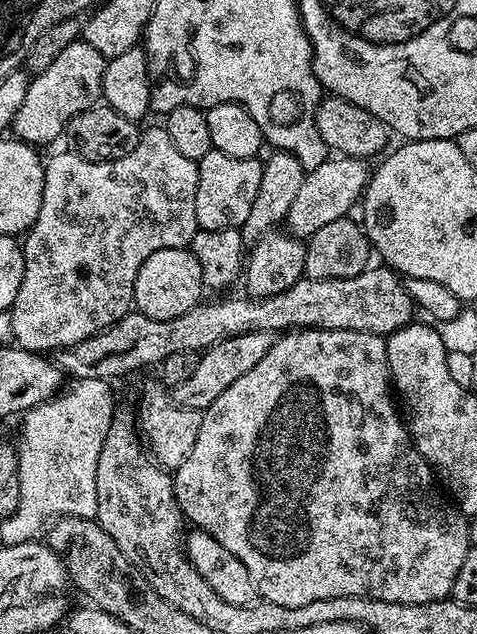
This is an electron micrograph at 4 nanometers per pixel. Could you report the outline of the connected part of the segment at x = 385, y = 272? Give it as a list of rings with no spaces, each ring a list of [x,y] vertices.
[[[385,264],[371,265],[360,272],[360,276],[340,280],[316,280],[303,276],[299,282],[292,284],[292,288],[284,288],[284,292],[278,292],[276,296],[241,297],[210,302],[207,306],[199,304],[184,312],[184,316],[176,316],[172,320],[152,320],[152,316],[131,312],[116,320],[116,324],[112,324],[104,332],[57,351],[57,364],[63,375],[74,380],[115,380],[114,378],[122,378],[133,370],[142,370],[145,366],[157,367],[168,356],[172,356],[172,352],[198,354],[217,342],[244,333],[312,329],[359,330],[389,336],[392,332],[409,326],[416,314],[416,307],[406,290],[405,281]]]

